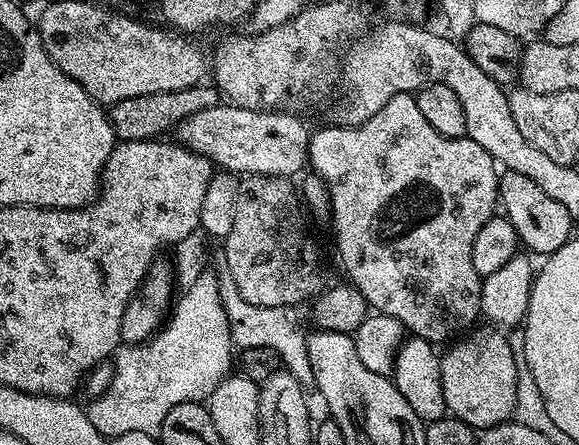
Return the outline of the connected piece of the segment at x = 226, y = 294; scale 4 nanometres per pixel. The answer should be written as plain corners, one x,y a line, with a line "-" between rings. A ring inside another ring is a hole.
225,269
219,272
218,286
225,313
229,319
230,338
241,350
248,347
268,347
276,351
279,362
299,380
308,381
313,378
311,360
308,359
308,349
305,332
300,331
297,313
291,306
254,305
248,303
236,288
235,280

